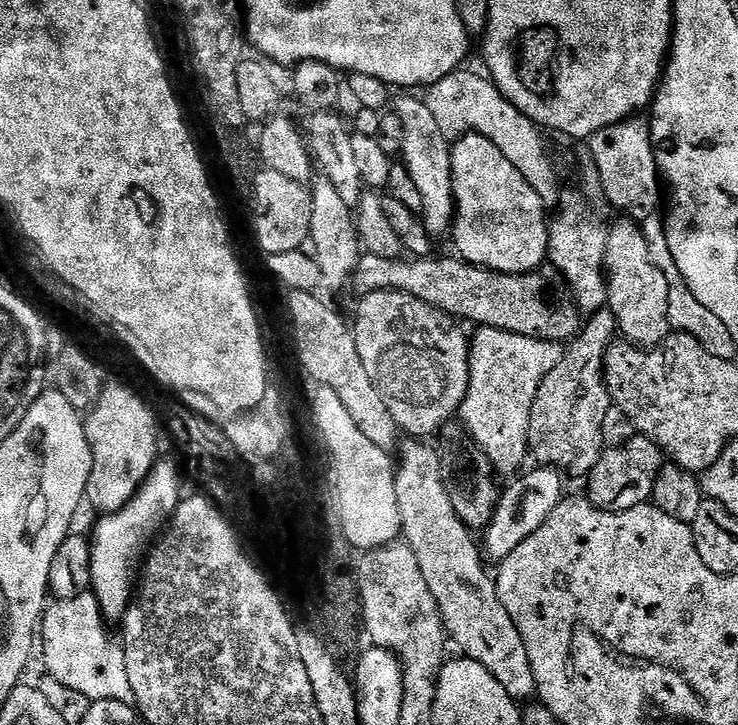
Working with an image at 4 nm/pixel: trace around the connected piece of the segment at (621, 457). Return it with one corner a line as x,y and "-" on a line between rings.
637,434
630,442
607,449
600,455
594,470
586,477
586,498
595,508
601,508
604,512
625,512
639,504
647,504
651,501
654,482
661,467
662,453
659,446

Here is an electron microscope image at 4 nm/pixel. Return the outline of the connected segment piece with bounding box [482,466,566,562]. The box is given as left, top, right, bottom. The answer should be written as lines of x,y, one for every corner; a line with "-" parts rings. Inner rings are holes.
552,466
540,467
544,468
526,473
521,480
514,481
509,488
505,487
501,491
496,513
483,533
484,540
482,536
482,552
489,561
503,562
510,554
514,554
514,550
518,550
518,546
522,546
530,534
537,532
546,521
555,517
557,506
565,499
566,491
559,476
561,473

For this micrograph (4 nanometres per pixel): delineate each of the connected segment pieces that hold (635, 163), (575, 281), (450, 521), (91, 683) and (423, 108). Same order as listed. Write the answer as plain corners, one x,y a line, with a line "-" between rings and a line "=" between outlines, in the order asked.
642,116
628,117
614,126
604,127
602,130
589,137
588,146
592,163
599,172
599,189
605,198
627,219
635,220
642,224
650,215
657,213
660,200
659,168
656,165
656,156
653,154
651,123
=
567,200
555,213
556,221
551,221
548,230
548,260
564,275
563,283
570,289
571,299
577,309
581,313
591,314
601,311
608,303
608,281
604,271
606,232
603,227
600,229
599,222
578,201
=
408,438
399,445
398,453
400,452
400,460
398,456
398,467
396,468
396,489
398,490
398,506
402,514
404,526
402,529
403,539
406,541
409,548
414,550
414,558
418,558
418,566
422,566
422,574
426,577
426,584
430,586
430,592
434,594
434,598
440,607
440,617
444,619
444,631
450,637
451,643
456,644
461,648
463,655
469,660
478,662
482,666
486,666
486,670
490,670
490,674
494,674
494,678
498,678
498,682
502,682
502,690
506,690
506,694
510,694
510,698
517,702
531,701
536,696
536,683
534,682
534,674
530,666
530,658
526,654
526,646
522,642
522,634
518,634
518,626
514,626
514,622
510,618
510,614
506,614
506,606
502,606
502,602
498,598
498,590
496,589
496,581
493,573
487,572
484,569
486,565
485,557
482,555
481,549
478,547
478,540
476,540
473,533
461,522
456,516
454,510
454,502
450,498
450,494
444,485
444,479
440,473
440,452
437,449
432,449
428,442
421,442
416,438
=
91,591
78,598
49,603
42,621
42,652
47,675
58,678
70,690
86,694
91,701
113,699
132,704
130,673
126,670
126,654
119,639
112,640
102,610
=
402,94
397,101
393,101
392,110
394,115
402,122
402,150
400,160
402,165
410,174
418,194
420,195
421,204
419,213
421,220
426,226
426,230
434,238
440,238
451,229
455,221
455,200
453,198
453,174
452,174
452,152
451,143
445,138
438,127
438,122
434,119
434,114
430,113
428,104
423,99
416,99
412,94

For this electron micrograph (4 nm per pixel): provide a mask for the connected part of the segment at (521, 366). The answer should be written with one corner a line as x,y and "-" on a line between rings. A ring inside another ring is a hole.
480,328
477,333
470,340
470,382
458,416
475,447
491,463
493,460
500,464
502,471
512,472
516,468
520,444
522,448
522,442
528,438
538,386
542,386
546,374
550,374
550,370
558,366
566,348
563,343
555,340
515,336
513,332
503,332
497,328

